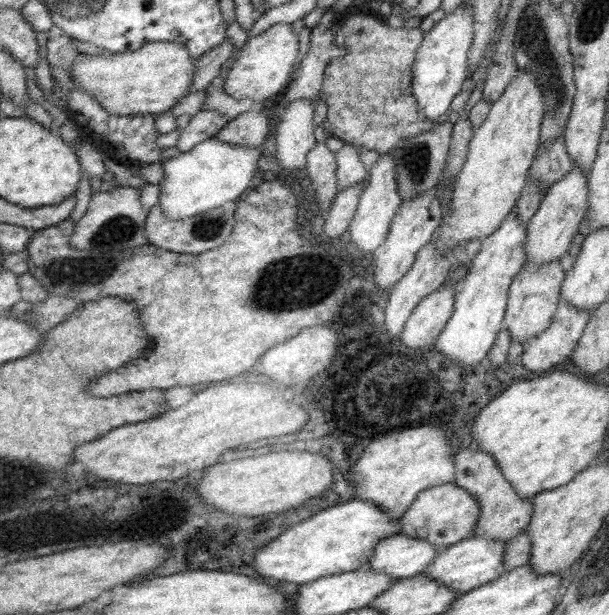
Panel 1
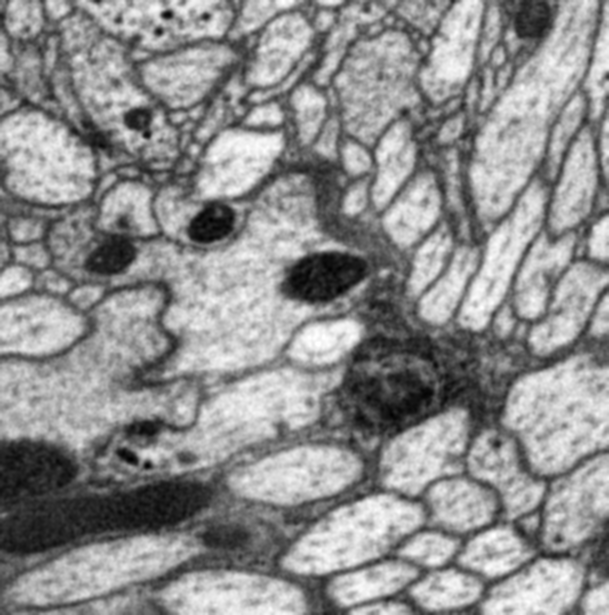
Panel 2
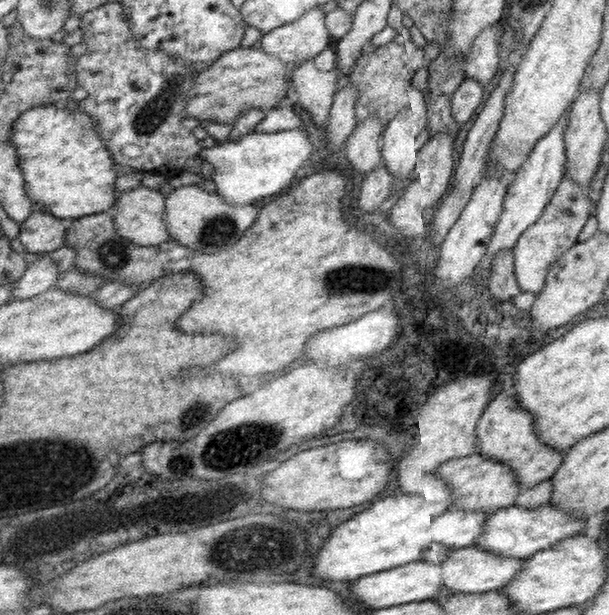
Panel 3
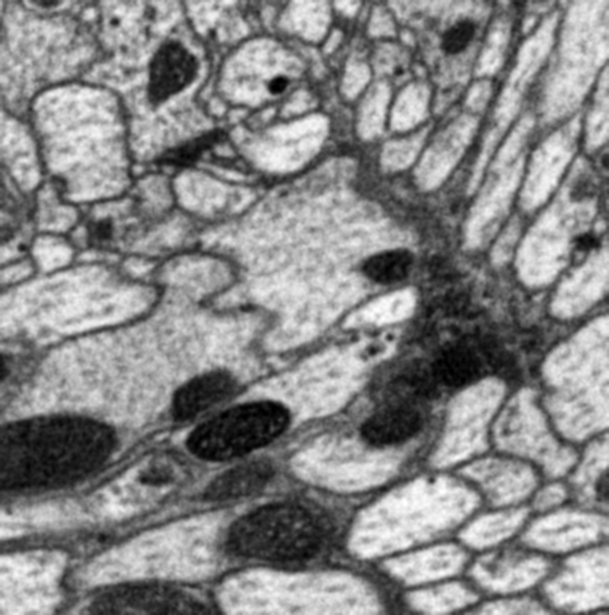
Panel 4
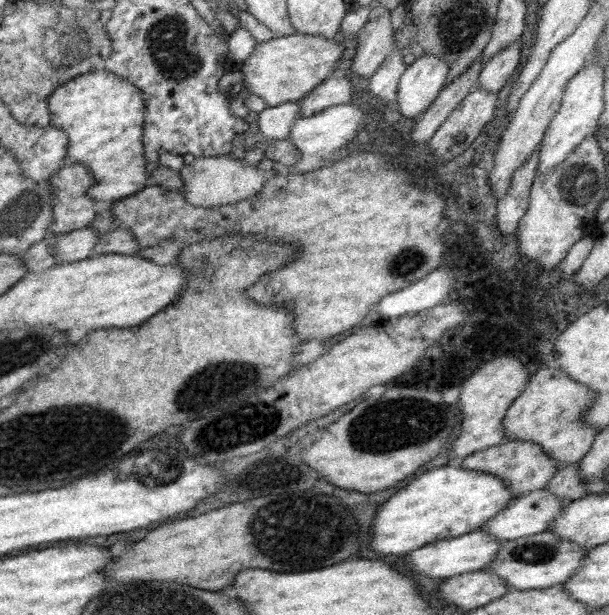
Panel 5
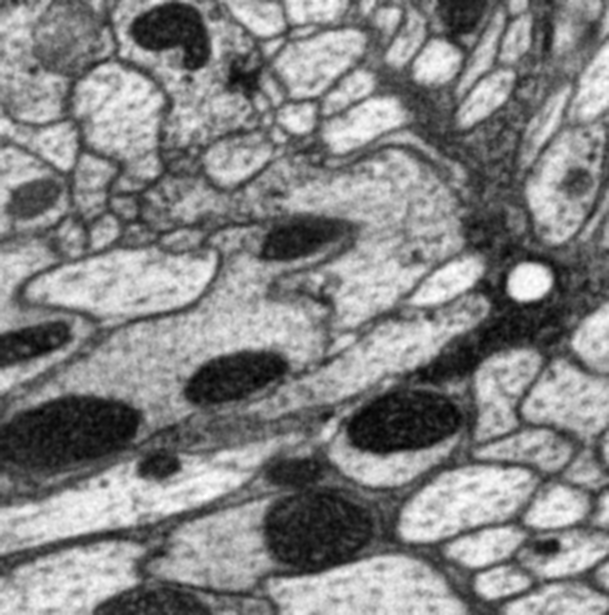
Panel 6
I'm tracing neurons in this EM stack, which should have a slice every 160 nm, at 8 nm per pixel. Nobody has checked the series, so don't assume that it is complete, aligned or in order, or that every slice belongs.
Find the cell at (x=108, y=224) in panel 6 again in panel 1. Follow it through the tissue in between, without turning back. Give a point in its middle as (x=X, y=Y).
(x=5, y=292)

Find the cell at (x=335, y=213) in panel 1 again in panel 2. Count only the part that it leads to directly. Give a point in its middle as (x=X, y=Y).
(x=354, y=199)

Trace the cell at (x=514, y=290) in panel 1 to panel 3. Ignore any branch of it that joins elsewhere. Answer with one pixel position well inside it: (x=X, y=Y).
(x=540, y=246)

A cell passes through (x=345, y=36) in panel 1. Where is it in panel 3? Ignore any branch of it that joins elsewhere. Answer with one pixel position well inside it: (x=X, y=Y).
(x=387, y=82)

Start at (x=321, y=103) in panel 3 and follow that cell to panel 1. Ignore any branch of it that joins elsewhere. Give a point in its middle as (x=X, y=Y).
(x=294, y=135)

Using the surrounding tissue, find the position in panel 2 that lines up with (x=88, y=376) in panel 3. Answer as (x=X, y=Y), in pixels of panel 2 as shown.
(x=86, y=364)

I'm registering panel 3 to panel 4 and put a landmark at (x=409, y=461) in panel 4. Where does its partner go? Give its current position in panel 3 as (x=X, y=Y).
(x=411, y=473)

